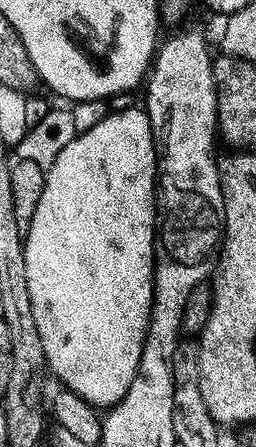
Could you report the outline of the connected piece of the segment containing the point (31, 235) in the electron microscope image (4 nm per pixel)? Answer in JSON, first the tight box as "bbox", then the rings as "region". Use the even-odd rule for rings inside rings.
{"bbox":[24,108,159,407],"region":[[[144,108],[137,109],[121,109],[118,113],[113,113],[110,117],[105,117],[102,121],[97,121],[89,130],[78,132],[77,137],[71,143],[67,143],[67,147],[63,147],[63,152],[59,154],[59,159],[55,159],[55,163],[48,169],[45,175],[45,186],[43,187],[43,195],[39,195],[39,207],[35,207],[35,215],[31,219],[31,227],[29,232],[24,234],[25,239],[25,258],[27,259],[27,291],[31,291],[31,307],[35,311],[35,323],[39,326],[39,335],[43,339],[43,351],[49,360],[49,368],[52,376],[57,376],[64,388],[70,389],[75,395],[79,395],[83,399],[87,399],[95,407],[112,407],[124,400],[127,391],[131,387],[131,383],[137,377],[137,368],[141,362],[141,352],[145,343],[145,332],[149,326],[149,312],[153,306],[153,280],[154,280],[154,262],[155,262],[155,230],[159,225],[158,216],[158,198],[155,194],[158,192],[158,155],[156,147],[153,145],[151,123],[145,114]]]}

